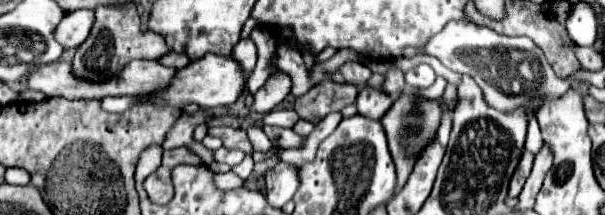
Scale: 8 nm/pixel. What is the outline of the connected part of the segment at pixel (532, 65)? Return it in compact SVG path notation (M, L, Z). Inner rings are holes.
M469 20L447 22L441 32L437 32L433 38L429 38L425 48L409 48L409 50L405 50L403 56L411 58L417 54L435 56L449 70L459 72L459 74L469 74L483 90L489 106L503 110L503 112L527 104L527 100L537 94L545 94L547 100L555 100L571 88L569 80L561 80L555 76L555 72L549 66L549 62L545 60L541 48L535 46L533 40L501 36L501 34L497 34L485 26L477 26Z

